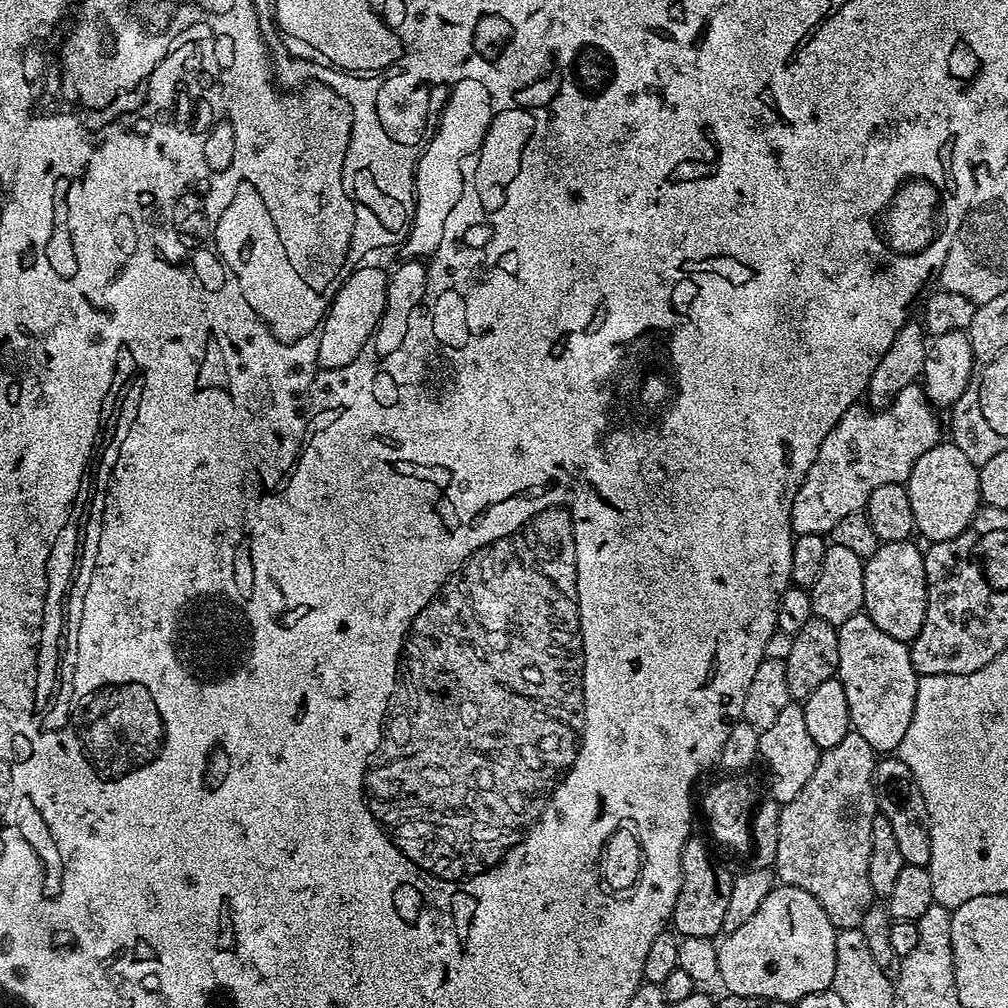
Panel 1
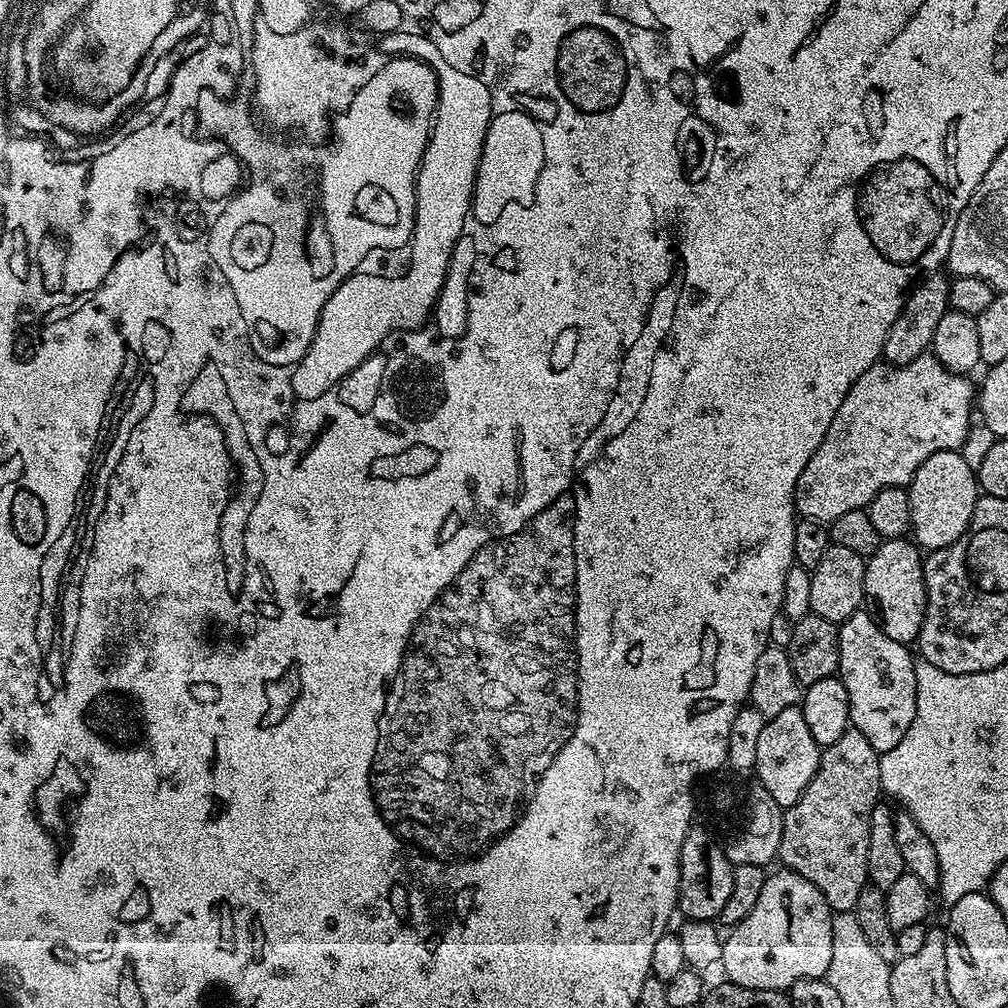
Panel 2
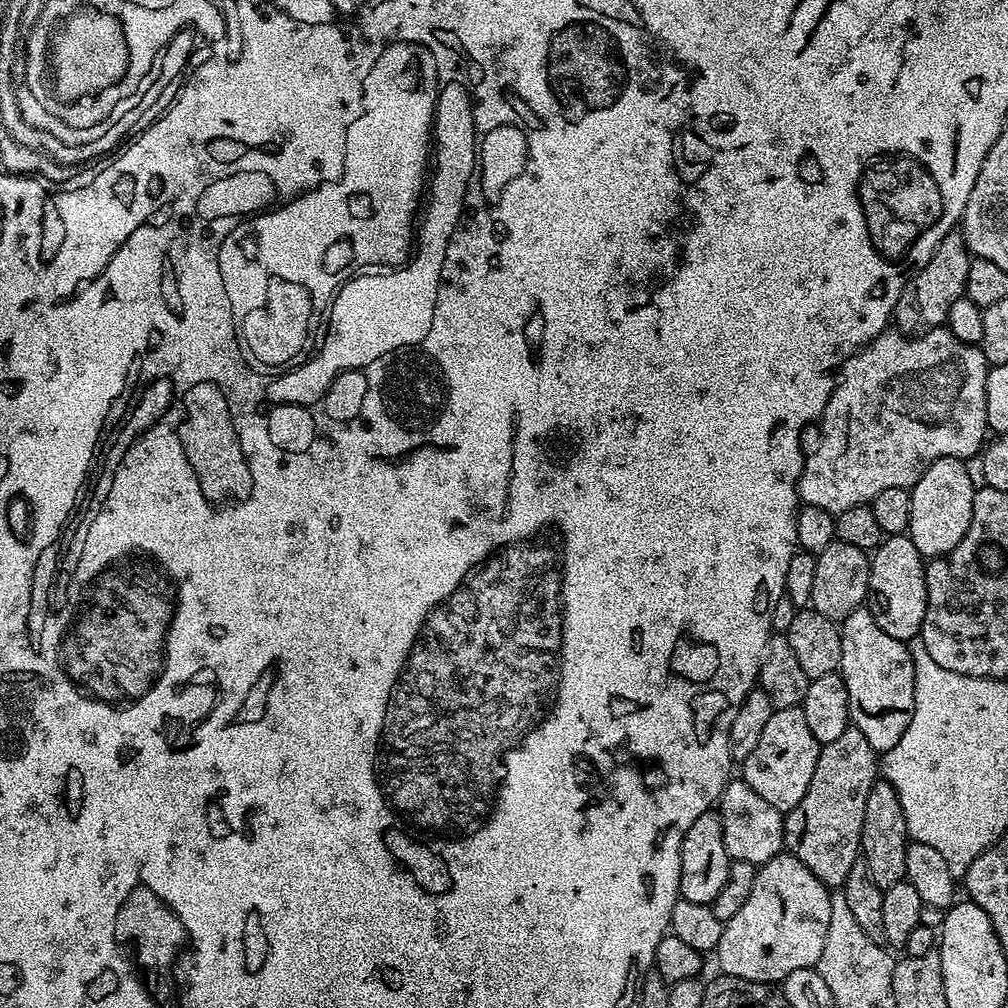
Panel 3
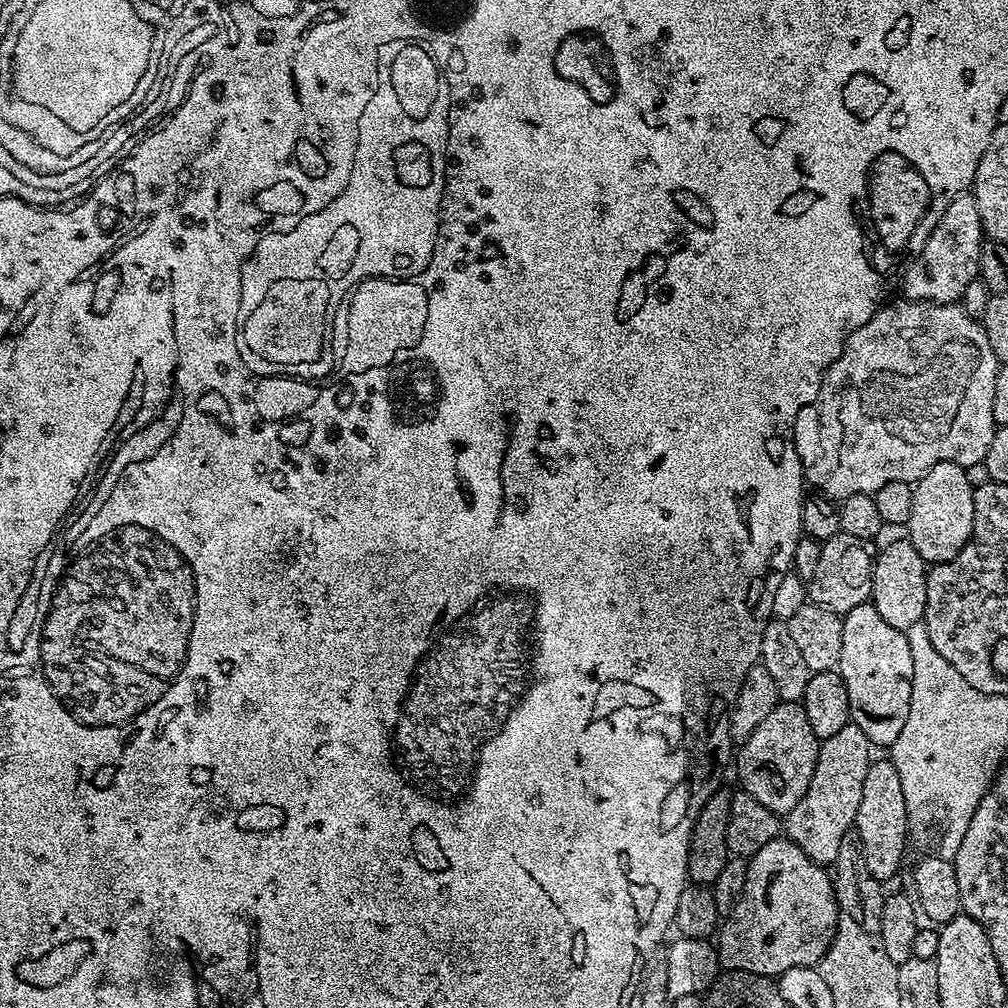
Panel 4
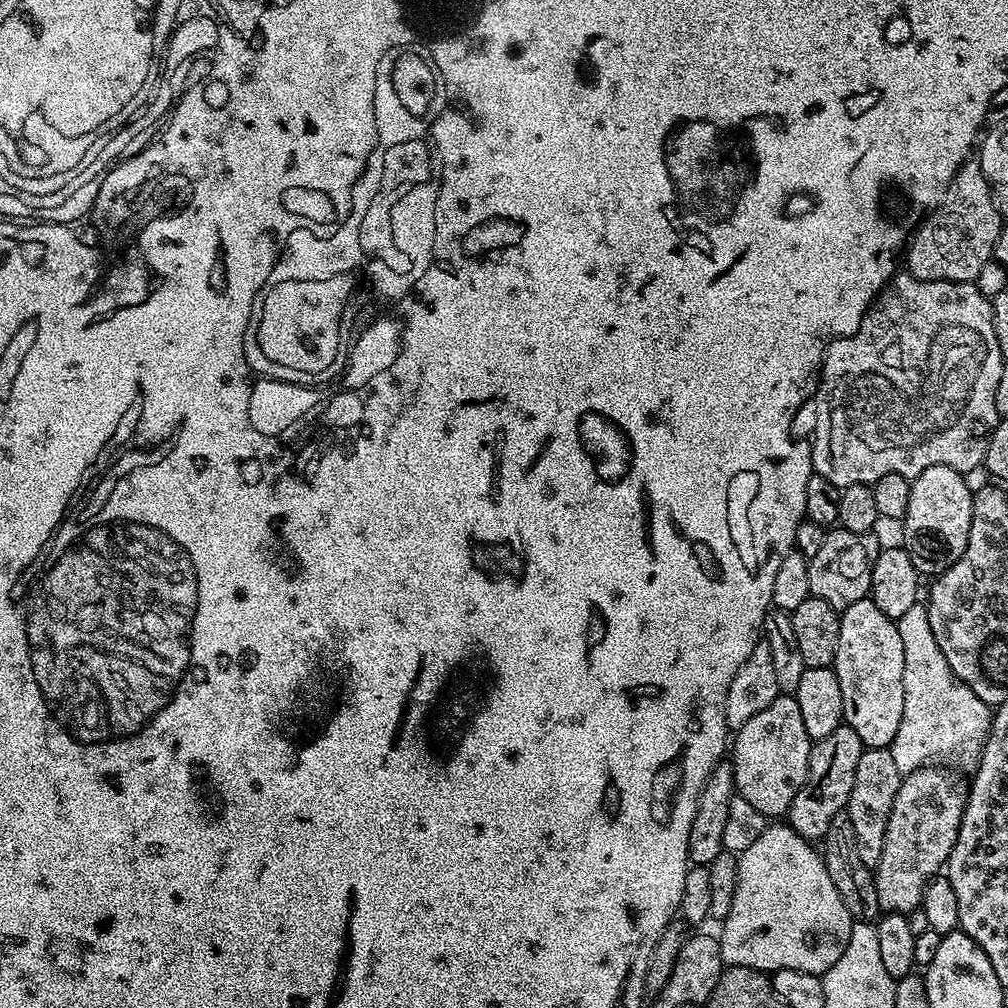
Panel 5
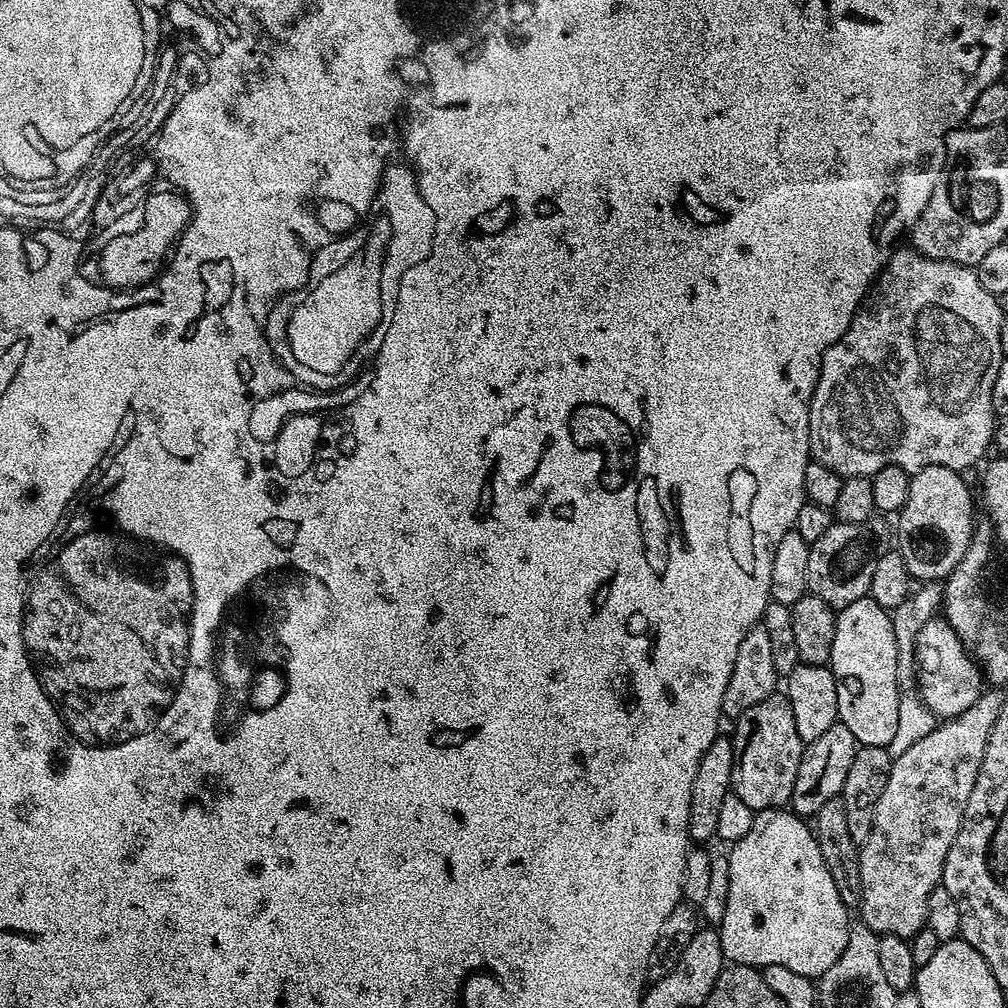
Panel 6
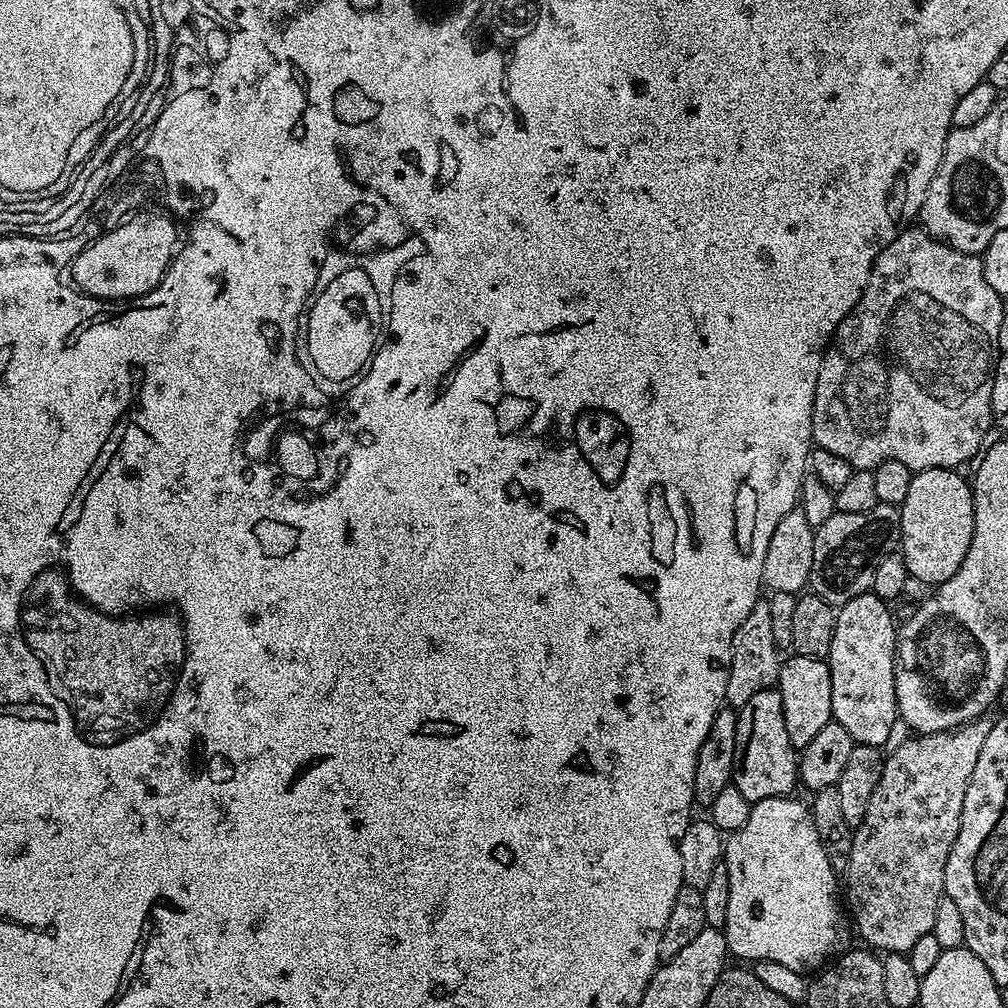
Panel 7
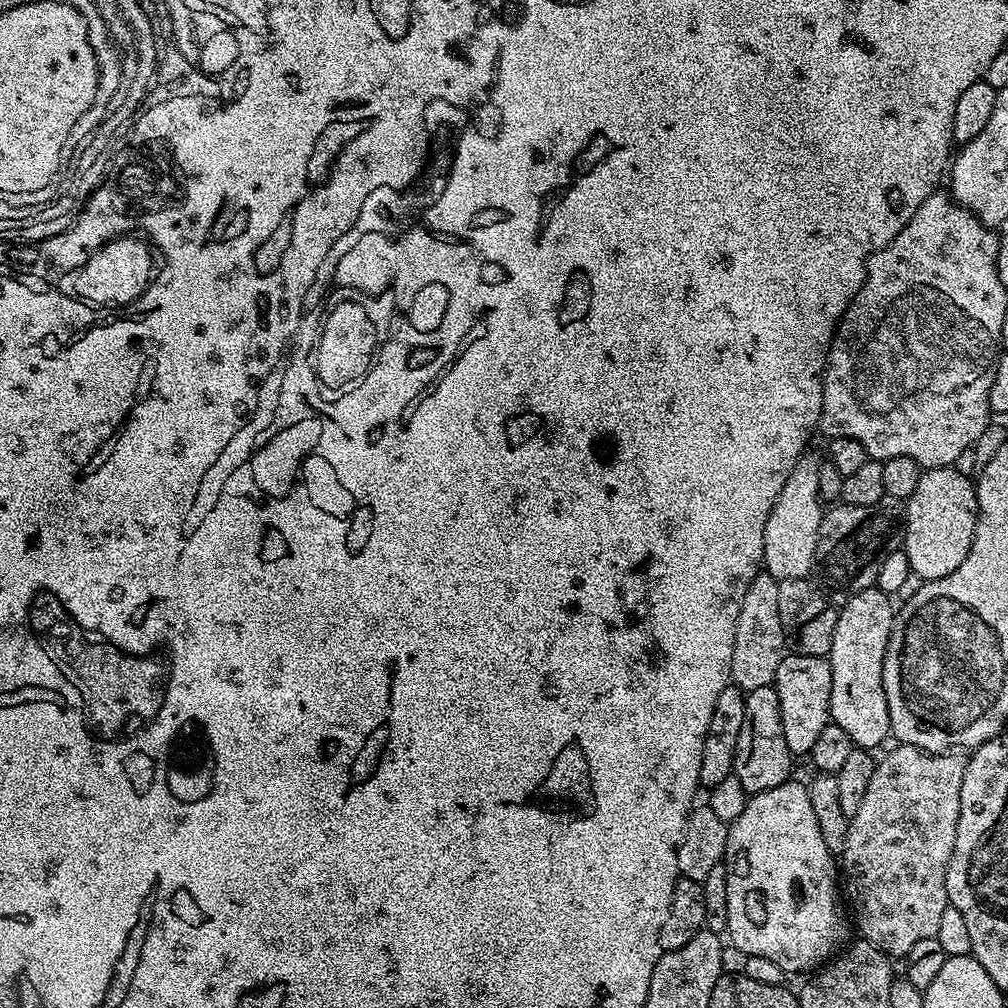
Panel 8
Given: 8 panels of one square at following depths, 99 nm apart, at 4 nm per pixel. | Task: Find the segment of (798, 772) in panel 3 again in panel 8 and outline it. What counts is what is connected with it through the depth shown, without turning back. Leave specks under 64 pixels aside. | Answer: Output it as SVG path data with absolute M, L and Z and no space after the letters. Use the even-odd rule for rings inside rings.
M767 684L747 693L744 701L746 714L742 718L742 730L738 733L733 773L750 794L774 790L774 786L782 786L793 775L792 763L794 763L792 751L786 746L786 734L782 734L782 714L778 694L772 684Z

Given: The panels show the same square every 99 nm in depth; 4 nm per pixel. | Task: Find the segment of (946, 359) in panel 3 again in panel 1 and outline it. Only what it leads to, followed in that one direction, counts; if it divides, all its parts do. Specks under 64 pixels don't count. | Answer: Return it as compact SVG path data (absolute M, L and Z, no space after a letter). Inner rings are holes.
M919 383L906 386L906 390L899 392L884 411L873 410L860 402L853 404L850 410L846 410L846 414L842 414L842 418L838 418L834 430L826 434L822 446L818 446L818 458L814 458L806 478L800 483L790 514L793 533L796 536L824 536L831 533L832 528L838 526L842 518L846 518L846 514L864 512L868 507L870 494L878 490L878 486L904 484L914 470L914 462L918 462L918 458L922 458L926 450L941 443L940 420L936 415L937 409L924 395L924 389Z

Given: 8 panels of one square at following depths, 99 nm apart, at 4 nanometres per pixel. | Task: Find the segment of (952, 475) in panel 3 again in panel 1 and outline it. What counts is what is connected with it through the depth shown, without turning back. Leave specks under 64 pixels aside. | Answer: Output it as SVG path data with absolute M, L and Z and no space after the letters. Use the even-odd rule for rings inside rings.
M951 442L935 444L914 462L906 487L910 494L910 510L914 510L915 531L921 532L925 541L949 540L966 530L982 504L978 490L979 473L979 467L971 465L958 446Z

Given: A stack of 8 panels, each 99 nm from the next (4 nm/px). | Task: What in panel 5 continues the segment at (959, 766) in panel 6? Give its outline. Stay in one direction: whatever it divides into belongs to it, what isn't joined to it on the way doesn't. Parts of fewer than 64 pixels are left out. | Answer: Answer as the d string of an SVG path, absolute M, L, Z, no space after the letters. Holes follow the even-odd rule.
M929 766L907 773L894 794L894 806L890 810L890 822L886 822L886 842L882 846L882 858L878 858L874 879L878 892L878 906L881 913L915 913L919 909L924 888L947 865L958 838L960 823L964 817L965 789L951 776L953 773L944 766Z

